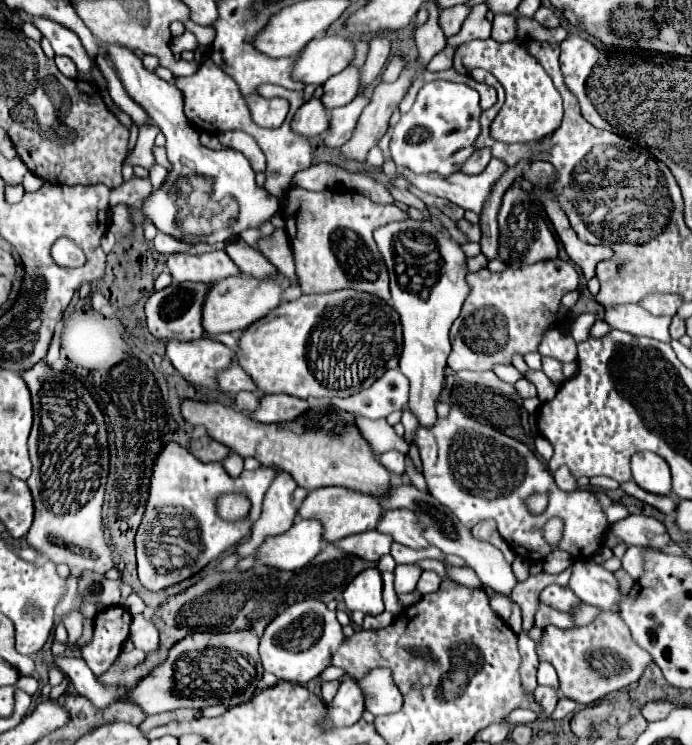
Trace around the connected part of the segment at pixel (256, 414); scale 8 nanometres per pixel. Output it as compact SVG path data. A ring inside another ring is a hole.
M266 394L262 396L260 404L256 410L248 412L250 418L258 422L284 422L284 420L294 420L302 412L308 410L308 402L296 396L288 394Z

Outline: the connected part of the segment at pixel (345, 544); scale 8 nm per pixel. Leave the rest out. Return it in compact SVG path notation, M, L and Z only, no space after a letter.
M370 530L370 532L360 532L360 534L352 534L348 538L342 538L336 542L336 546L340 546L348 554L356 554L364 560L376 562L390 552L392 542L394 542L392 536L382 534L378 530Z

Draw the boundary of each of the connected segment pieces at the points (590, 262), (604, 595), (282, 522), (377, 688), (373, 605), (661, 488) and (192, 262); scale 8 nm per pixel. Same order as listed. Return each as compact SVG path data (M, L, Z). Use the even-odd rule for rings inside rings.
M556 198L552 200L552 224L554 224L554 230L556 230L558 238L562 240L570 260L582 268L582 272L588 280L594 276L596 264L600 260L606 260L606 258L612 256L612 250L608 246L590 246L590 244L582 242L576 236L576 232L572 232L570 224L568 224L568 218L564 216Z
M576 560L572 564L572 576L568 588L586 604L598 606L602 610L612 610L622 598L618 592L618 582L612 572L590 560Z
M278 472L264 496L262 514L252 524L250 540L242 542L236 548L240 558L246 558L248 554L256 552L266 538L284 534L294 524L294 518L298 512L298 508L294 506L294 498L292 498L294 490L296 490L294 478L288 472Z
M374 670L366 680L358 680L358 684L364 688L366 710L374 716L392 714L402 708L402 694L388 670Z
M376 568L360 572L360 576L356 576L356 580L344 590L344 602L348 610L360 610L372 616L384 612L380 572Z
M638 452L632 456L634 482L652 494L672 494L670 468L664 458L652 452Z
M214 250L206 254L170 254L166 266L176 282L204 282L214 284L228 276L240 274L236 264L228 258L226 252Z

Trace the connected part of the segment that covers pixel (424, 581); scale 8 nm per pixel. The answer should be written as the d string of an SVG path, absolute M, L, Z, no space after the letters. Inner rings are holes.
M422 572L416 588L422 594L430 594L430 592L436 592L440 588L440 584L442 584L442 578L436 572Z

